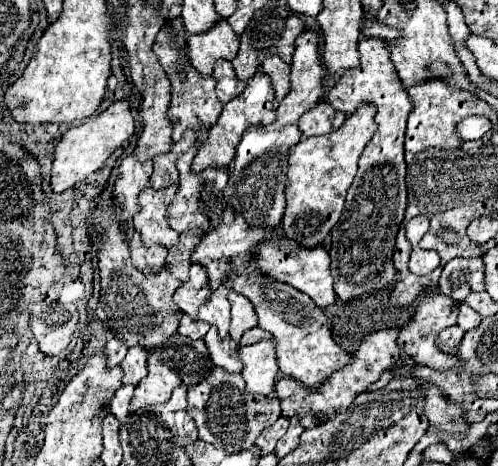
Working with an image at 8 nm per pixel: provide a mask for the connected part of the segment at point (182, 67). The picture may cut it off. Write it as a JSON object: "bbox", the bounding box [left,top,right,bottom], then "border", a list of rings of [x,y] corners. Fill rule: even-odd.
{"bbox":[152,17,222,141],"border":[[[174,17],[166,23],[166,29],[162,29],[154,41],[152,51],[156,53],[162,69],[166,71],[172,87],[170,87],[170,107],[166,117],[172,121],[172,141],[180,141],[184,129],[208,129],[218,121],[218,115],[222,111],[222,103],[216,97],[216,81],[214,77],[200,75],[190,61],[186,59],[186,29],[182,25],[180,17]]]}

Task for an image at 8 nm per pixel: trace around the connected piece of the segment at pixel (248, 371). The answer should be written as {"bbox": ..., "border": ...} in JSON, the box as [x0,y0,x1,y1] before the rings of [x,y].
{"bbox":[238,341,278,395],"border":[[[258,341],[254,345],[240,345],[238,357],[244,363],[242,377],[246,389],[258,395],[270,395],[278,379],[278,365],[274,357],[274,341]]]}

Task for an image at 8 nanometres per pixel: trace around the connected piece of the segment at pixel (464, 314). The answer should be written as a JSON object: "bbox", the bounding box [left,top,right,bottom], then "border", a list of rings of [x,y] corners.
{"bbox":[458,307,482,331],"border":[[[460,307],[460,315],[458,315],[458,325],[464,329],[464,331],[470,331],[474,327],[478,327],[482,321],[480,315],[472,313],[470,307]]]}

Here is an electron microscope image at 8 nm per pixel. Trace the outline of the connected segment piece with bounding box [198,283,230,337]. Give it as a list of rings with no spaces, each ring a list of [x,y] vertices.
[[[222,283],[216,291],[212,291],[210,299],[198,309],[198,319],[216,325],[220,337],[228,335],[228,325],[230,325],[230,303],[226,299],[226,293],[228,285]]]

